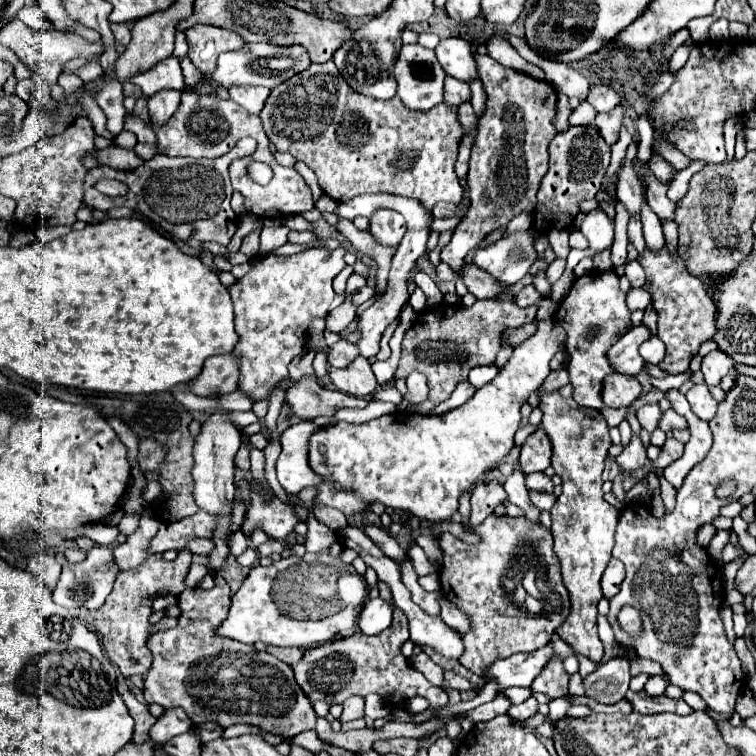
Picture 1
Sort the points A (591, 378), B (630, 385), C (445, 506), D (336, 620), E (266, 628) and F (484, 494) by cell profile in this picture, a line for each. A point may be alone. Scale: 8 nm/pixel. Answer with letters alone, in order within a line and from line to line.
A
B
C
D E
F

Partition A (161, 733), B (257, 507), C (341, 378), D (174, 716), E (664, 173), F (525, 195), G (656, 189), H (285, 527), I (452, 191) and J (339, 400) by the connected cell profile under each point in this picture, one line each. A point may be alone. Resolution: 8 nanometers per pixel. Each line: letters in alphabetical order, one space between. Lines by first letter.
A D
B H
C
E
F
G
I
J

